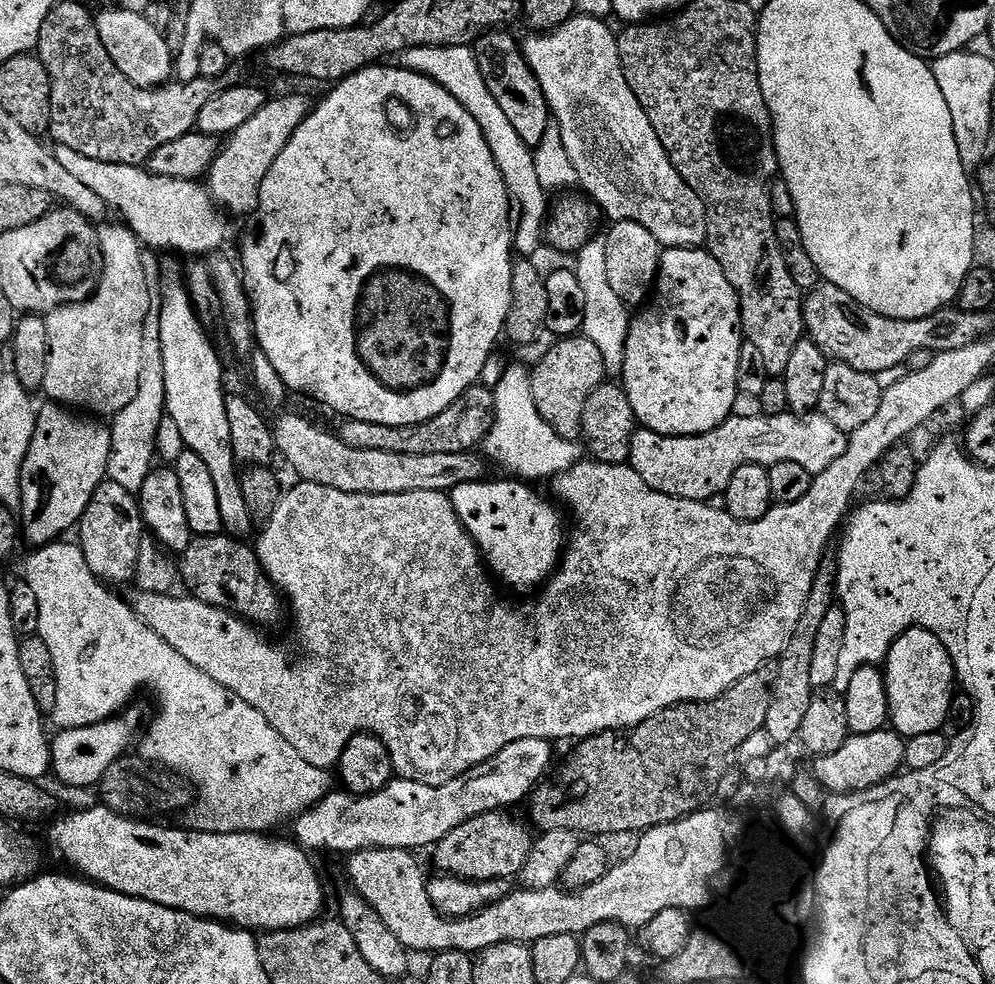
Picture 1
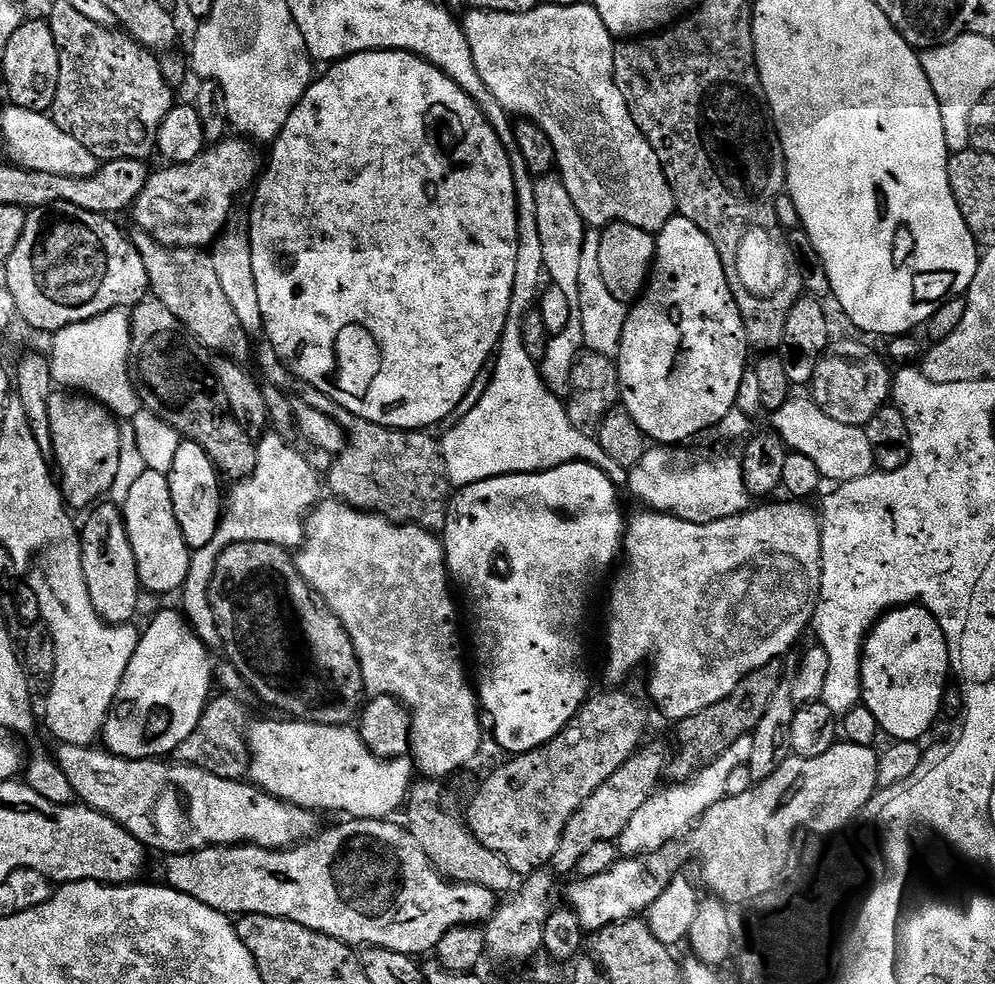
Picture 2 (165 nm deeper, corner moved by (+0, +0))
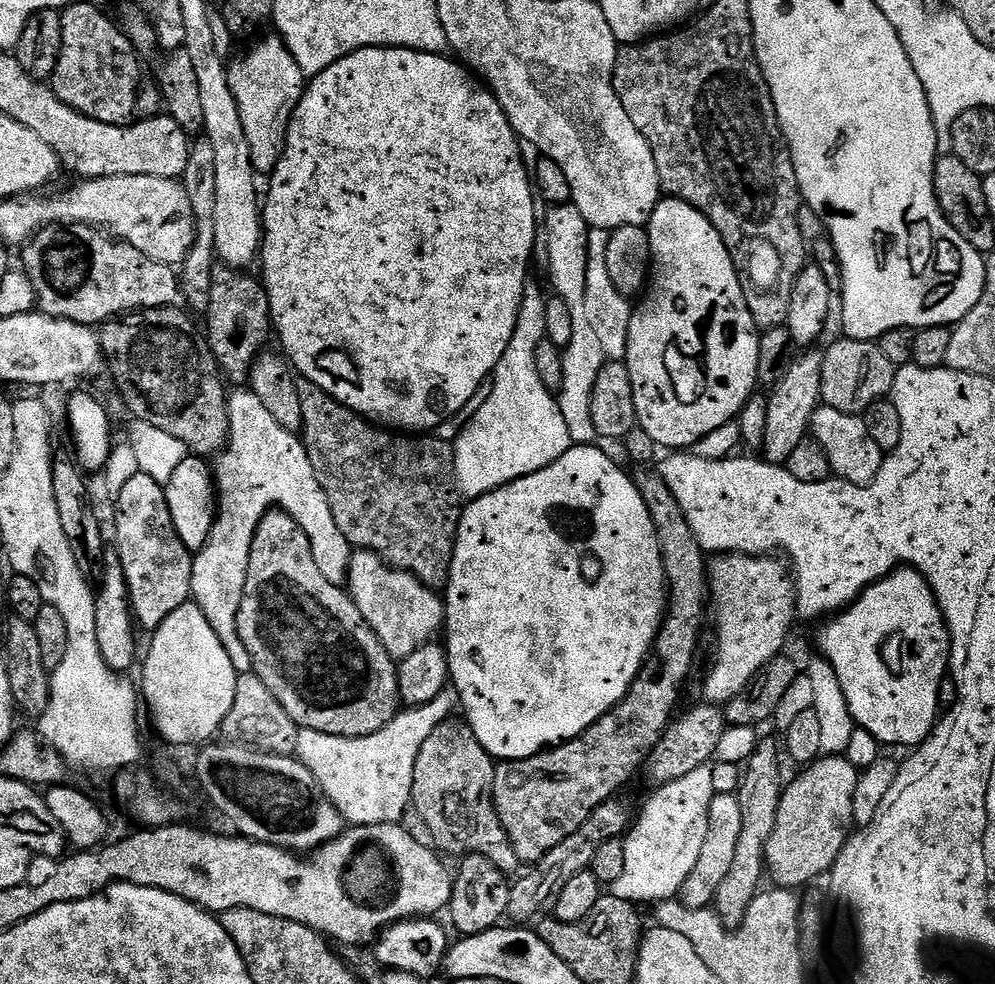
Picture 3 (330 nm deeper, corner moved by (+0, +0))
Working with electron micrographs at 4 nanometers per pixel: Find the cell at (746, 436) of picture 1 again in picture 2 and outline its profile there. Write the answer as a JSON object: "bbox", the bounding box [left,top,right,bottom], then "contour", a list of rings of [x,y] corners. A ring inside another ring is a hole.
{"bbox":[770,398,876,481],"contour":[[[793,398],[788,400],[786,406],[782,406],[782,410],[771,413],[770,420],[772,420],[773,424],[771,424],[771,427],[776,435],[782,438],[784,445],[791,451],[798,454],[806,454],[806,458],[812,459],[817,464],[818,470],[824,475],[825,481],[861,480],[864,476],[872,475],[876,468],[872,439],[868,437],[867,431],[864,428],[846,426],[846,422],[837,422],[836,419],[830,418],[811,398],[804,398],[804,400]]]}

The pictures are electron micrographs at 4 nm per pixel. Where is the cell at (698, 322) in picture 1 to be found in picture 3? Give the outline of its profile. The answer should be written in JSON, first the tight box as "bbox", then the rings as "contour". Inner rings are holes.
{"bbox":[626,198,761,450],"contour":[[[671,198],[661,199],[659,206],[647,222],[648,237],[650,238],[650,250],[652,251],[652,270],[650,279],[646,285],[646,291],[642,299],[632,309],[630,318],[630,338],[628,339],[628,355],[626,363],[630,370],[630,386],[634,386],[634,410],[636,411],[636,423],[654,442],[664,450],[688,450],[697,444],[706,434],[718,430],[718,426],[726,426],[733,423],[744,409],[745,402],[757,391],[758,388],[758,346],[761,333],[756,327],[754,318],[748,309],[748,303],[744,297],[744,288],[740,285],[740,276],[736,273],[736,267],[732,261],[730,250],[726,250],[726,242],[714,230],[714,226],[701,212],[694,210],[681,200]]]}

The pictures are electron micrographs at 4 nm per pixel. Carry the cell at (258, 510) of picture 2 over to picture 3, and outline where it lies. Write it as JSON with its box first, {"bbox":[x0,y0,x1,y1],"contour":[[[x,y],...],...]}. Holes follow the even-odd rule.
{"bbox":[191,390,354,674],"contour":[[[236,390],[229,395],[228,417],[230,418],[228,444],[214,460],[215,495],[218,497],[216,517],[209,538],[200,551],[195,553],[192,562],[191,599],[206,614],[210,626],[214,626],[218,640],[222,642],[222,646],[226,646],[226,654],[230,654],[234,670],[239,674],[252,671],[250,650],[246,650],[242,638],[238,636],[238,610],[242,606],[254,534],[265,516],[273,509],[290,514],[294,522],[298,522],[298,526],[306,530],[314,550],[314,562],[318,562],[318,570],[322,570],[322,575],[335,584],[347,585],[348,567],[354,549],[342,534],[342,530],[338,530],[338,522],[334,522],[330,502],[314,474],[314,466],[310,466],[310,458],[304,448],[303,439],[297,433],[282,430],[282,426],[278,426],[278,421],[266,411],[266,406],[262,406],[262,401],[251,390]]]}

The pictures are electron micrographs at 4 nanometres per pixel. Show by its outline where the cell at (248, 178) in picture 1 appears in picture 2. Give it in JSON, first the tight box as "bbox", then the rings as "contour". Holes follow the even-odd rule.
{"bbox":[134,138,258,250],"contour":[[[225,138],[220,141],[220,143],[209,147],[204,151],[198,158],[194,158],[194,162],[186,162],[185,164],[173,164],[171,166],[164,166],[161,172],[153,171],[148,177],[148,182],[146,184],[146,190],[142,190],[142,194],[136,199],[134,205],[134,213],[136,212],[136,225],[135,227],[141,232],[148,232],[156,240],[160,240],[164,244],[171,244],[173,248],[198,248],[201,250],[207,249],[212,246],[219,239],[221,232],[224,227],[227,226],[229,220],[234,215],[234,209],[236,207],[236,199],[243,194],[244,191],[251,189],[253,185],[257,183],[258,180],[258,168],[256,172],[256,152],[251,143],[244,138]]]}

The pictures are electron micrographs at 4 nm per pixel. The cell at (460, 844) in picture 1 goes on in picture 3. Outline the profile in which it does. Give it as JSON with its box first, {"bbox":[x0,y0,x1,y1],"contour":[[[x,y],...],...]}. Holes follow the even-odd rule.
{"bbox":[494,470,710,866],"contour":[[[640,470],[635,473],[634,479],[636,489],[642,494],[642,502],[646,502],[646,510],[650,510],[650,518],[654,522],[654,530],[658,534],[658,542],[662,550],[662,562],[664,563],[664,573],[668,576],[668,611],[664,614],[664,621],[660,623],[660,633],[656,636],[656,641],[652,644],[652,650],[648,653],[647,660],[640,668],[640,672],[636,676],[636,681],[630,686],[630,690],[624,695],[620,703],[613,706],[606,715],[598,718],[598,722],[594,722],[580,736],[574,737],[573,740],[565,740],[562,744],[557,744],[545,751],[539,752],[537,756],[531,756],[525,760],[509,760],[500,762],[496,765],[496,781],[494,782],[494,798],[496,803],[496,813],[502,822],[502,826],[506,830],[506,834],[510,838],[510,842],[514,846],[514,854],[518,854],[521,865],[531,866],[538,863],[546,854],[550,854],[550,850],[554,850],[554,846],[558,846],[558,842],[563,842],[565,838],[570,838],[570,834],[574,834],[574,830],[578,830],[578,826],[582,826],[582,822],[586,822],[594,814],[594,810],[598,810],[598,806],[602,806],[608,800],[613,799],[617,795],[616,792],[636,771],[645,767],[648,755],[654,750],[654,746],[658,746],[660,735],[665,732],[668,725],[674,719],[674,713],[677,711],[676,703],[680,700],[680,691],[684,688],[684,683],[688,680],[688,675],[692,672],[692,655],[696,652],[696,647],[700,644],[700,631],[704,628],[704,616],[706,620],[706,609],[710,604],[710,589],[708,587],[708,565],[704,548],[698,542],[698,538],[694,538],[694,530],[690,530],[690,522],[686,522],[686,514],[682,514],[682,510],[678,506],[678,502],[674,498],[674,494],[670,494],[670,490],[665,486],[660,478],[659,471],[656,470]]]}

